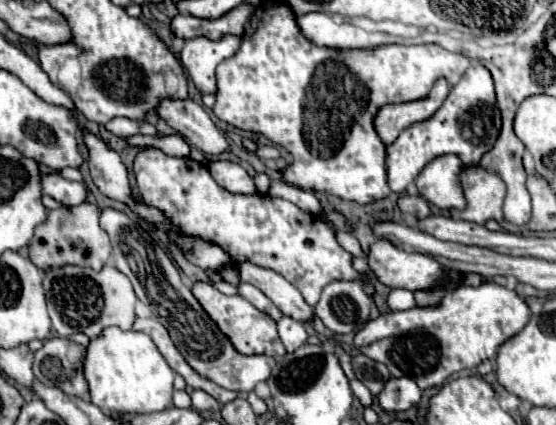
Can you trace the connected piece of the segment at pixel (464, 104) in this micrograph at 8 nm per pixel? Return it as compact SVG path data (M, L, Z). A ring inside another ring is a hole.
M471 65L461 81L451 89L443 107L429 119L405 129L399 139L387 147L387 183L393 193L403 193L415 181L419 171L439 155L453 153L463 165L477 165L493 147L501 131L501 113L497 109L493 79L483 65Z

